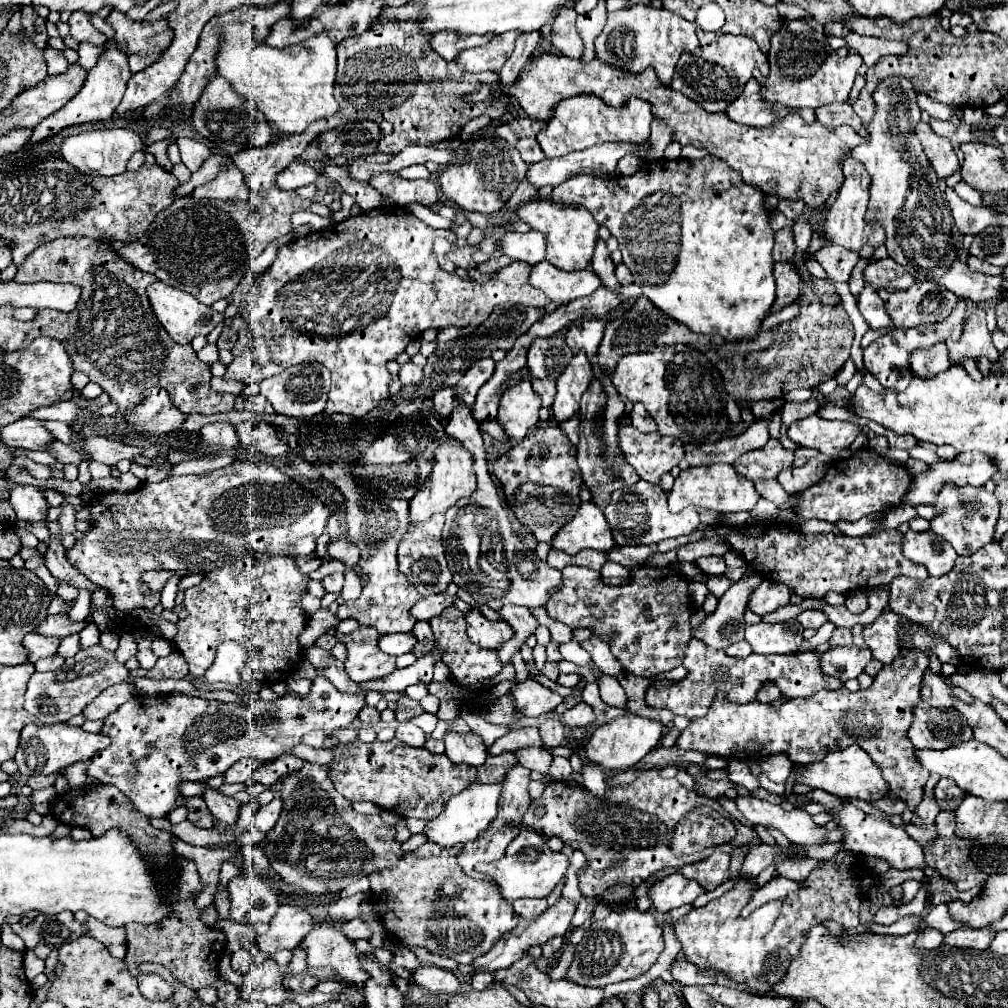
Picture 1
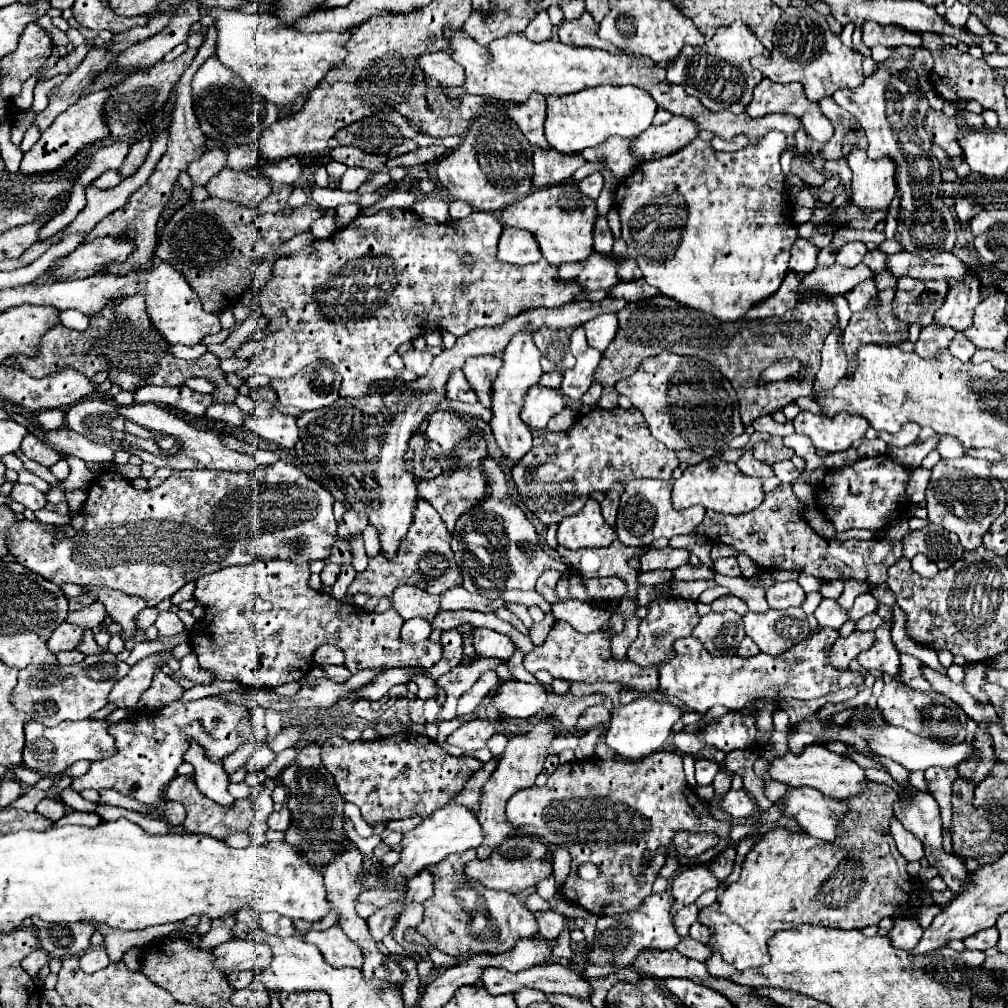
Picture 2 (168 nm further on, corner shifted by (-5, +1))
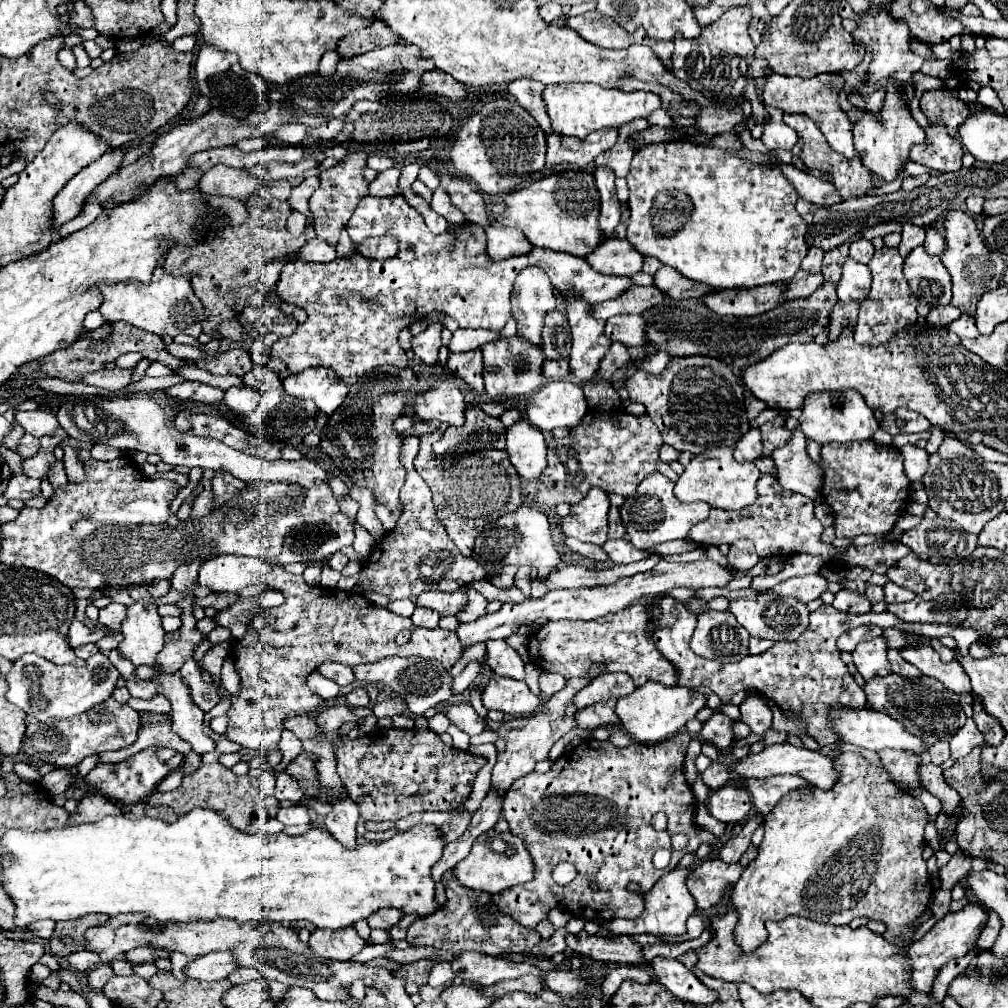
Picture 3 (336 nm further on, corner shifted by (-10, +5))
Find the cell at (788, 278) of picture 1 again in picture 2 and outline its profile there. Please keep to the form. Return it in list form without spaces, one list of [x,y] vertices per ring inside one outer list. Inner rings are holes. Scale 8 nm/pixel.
[[[787,272],[783,278],[781,288],[769,298],[757,304],[757,308],[749,310],[745,318],[749,320],[759,320],[759,318],[771,318],[771,316],[783,316],[787,310],[795,308],[797,304],[797,292],[801,286],[801,276],[797,272]]]

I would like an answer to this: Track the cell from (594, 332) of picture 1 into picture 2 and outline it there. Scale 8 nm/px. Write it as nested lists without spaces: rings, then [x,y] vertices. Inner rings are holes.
[[[601,314],[601,316],[597,316],[597,320],[589,320],[589,324],[583,324],[581,328],[587,334],[589,346],[603,352],[617,332],[617,316],[615,314]]]

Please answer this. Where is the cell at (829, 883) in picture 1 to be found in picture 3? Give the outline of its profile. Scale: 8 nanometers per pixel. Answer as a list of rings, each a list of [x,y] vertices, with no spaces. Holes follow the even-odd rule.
[[[844,752],[834,758],[834,772],[838,778],[830,790],[798,788],[798,792],[786,794],[778,808],[764,818],[764,840],[758,856],[742,872],[732,890],[732,902],[740,914],[734,932],[744,952],[758,948],[766,940],[766,920],[784,920],[790,914],[830,924],[848,924],[852,918],[866,916],[888,926],[888,940],[898,938],[906,944],[910,942],[916,930],[910,922],[926,910],[934,892],[926,872],[926,860],[922,858],[926,846],[926,808],[920,800],[908,800],[908,794],[890,780],[884,768],[870,764],[856,752]]]

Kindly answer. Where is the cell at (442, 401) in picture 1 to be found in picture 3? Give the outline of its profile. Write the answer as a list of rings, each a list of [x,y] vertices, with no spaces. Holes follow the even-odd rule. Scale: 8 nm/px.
[[[470,350],[470,352],[452,352],[448,356],[446,368],[460,376],[472,390],[484,392],[484,380],[482,380],[482,352]]]

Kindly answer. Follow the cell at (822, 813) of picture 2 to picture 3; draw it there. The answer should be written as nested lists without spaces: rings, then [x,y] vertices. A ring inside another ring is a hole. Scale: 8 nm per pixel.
[[[792,774],[770,776],[770,778],[742,778],[740,782],[748,790],[756,810],[764,816],[774,810],[774,806],[782,800],[782,796],[786,796],[796,788],[808,786],[806,780]]]

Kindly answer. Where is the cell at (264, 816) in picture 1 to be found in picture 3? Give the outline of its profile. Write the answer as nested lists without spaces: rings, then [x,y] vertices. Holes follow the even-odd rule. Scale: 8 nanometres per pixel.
[[[290,806],[290,808],[282,808],[278,812],[278,820],[286,826],[296,826],[296,824],[308,824],[310,822],[310,814],[304,806]]]

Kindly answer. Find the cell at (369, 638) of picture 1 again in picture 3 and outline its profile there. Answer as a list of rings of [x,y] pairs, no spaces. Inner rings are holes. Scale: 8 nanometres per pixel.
[[[216,556],[202,564],[198,582],[214,592],[238,592],[244,586],[264,582],[286,596],[286,602],[267,611],[267,616],[260,614],[254,617],[246,636],[234,644],[234,666],[240,676],[238,696],[228,694],[220,682],[214,682],[220,698],[230,700],[230,708],[226,712],[228,728],[224,736],[252,752],[270,750],[280,740],[284,730],[282,724],[288,716],[308,714],[318,708],[320,698],[306,686],[306,678],[326,660],[354,668],[358,664],[382,660],[382,656],[420,656],[438,660],[446,668],[452,668],[462,656],[462,644],[450,630],[416,628],[410,618],[406,620],[393,612],[388,614],[386,608],[368,602],[356,592],[308,586],[302,576],[288,574],[266,560]],[[258,620],[260,626],[256,626]],[[402,630],[412,630],[412,638],[406,644],[396,642]]]

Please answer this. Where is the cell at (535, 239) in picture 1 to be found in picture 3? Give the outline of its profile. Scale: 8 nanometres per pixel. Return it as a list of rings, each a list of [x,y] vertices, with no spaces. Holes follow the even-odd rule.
[[[490,224],[486,228],[486,236],[488,236],[486,254],[494,262],[500,262],[512,256],[522,256],[532,248],[526,236],[518,232],[518,228],[502,228],[500,224]]]

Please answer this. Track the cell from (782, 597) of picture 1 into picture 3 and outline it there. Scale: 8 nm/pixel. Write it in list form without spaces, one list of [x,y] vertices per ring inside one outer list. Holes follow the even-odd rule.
[[[808,574],[808,576],[790,578],[786,582],[780,582],[774,588],[774,592],[778,592],[778,594],[790,594],[796,600],[800,600],[802,604],[820,598],[826,590],[828,590],[828,582],[820,574]]]

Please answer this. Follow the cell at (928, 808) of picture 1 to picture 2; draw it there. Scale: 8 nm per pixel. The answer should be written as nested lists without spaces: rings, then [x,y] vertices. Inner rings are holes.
[[[941,768],[925,770],[925,784],[939,804],[945,828],[951,826],[951,786],[955,780],[957,770],[941,770]]]

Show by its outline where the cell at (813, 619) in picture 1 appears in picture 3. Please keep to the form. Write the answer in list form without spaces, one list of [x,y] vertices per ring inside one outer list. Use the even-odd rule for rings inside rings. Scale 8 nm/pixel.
[[[840,590],[832,604],[834,604],[834,608],[840,608],[840,612],[864,614],[864,612],[872,610],[872,602],[866,598],[866,594],[854,592],[854,590]]]

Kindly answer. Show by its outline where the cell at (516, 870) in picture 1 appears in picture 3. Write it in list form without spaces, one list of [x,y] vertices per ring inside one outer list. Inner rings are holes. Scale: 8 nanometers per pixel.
[[[488,830],[476,838],[470,854],[454,866],[454,876],[460,880],[462,886],[470,890],[498,894],[516,884],[528,882],[530,876],[534,876],[534,862],[530,860],[530,854],[526,854],[526,848],[518,836],[510,832]]]

